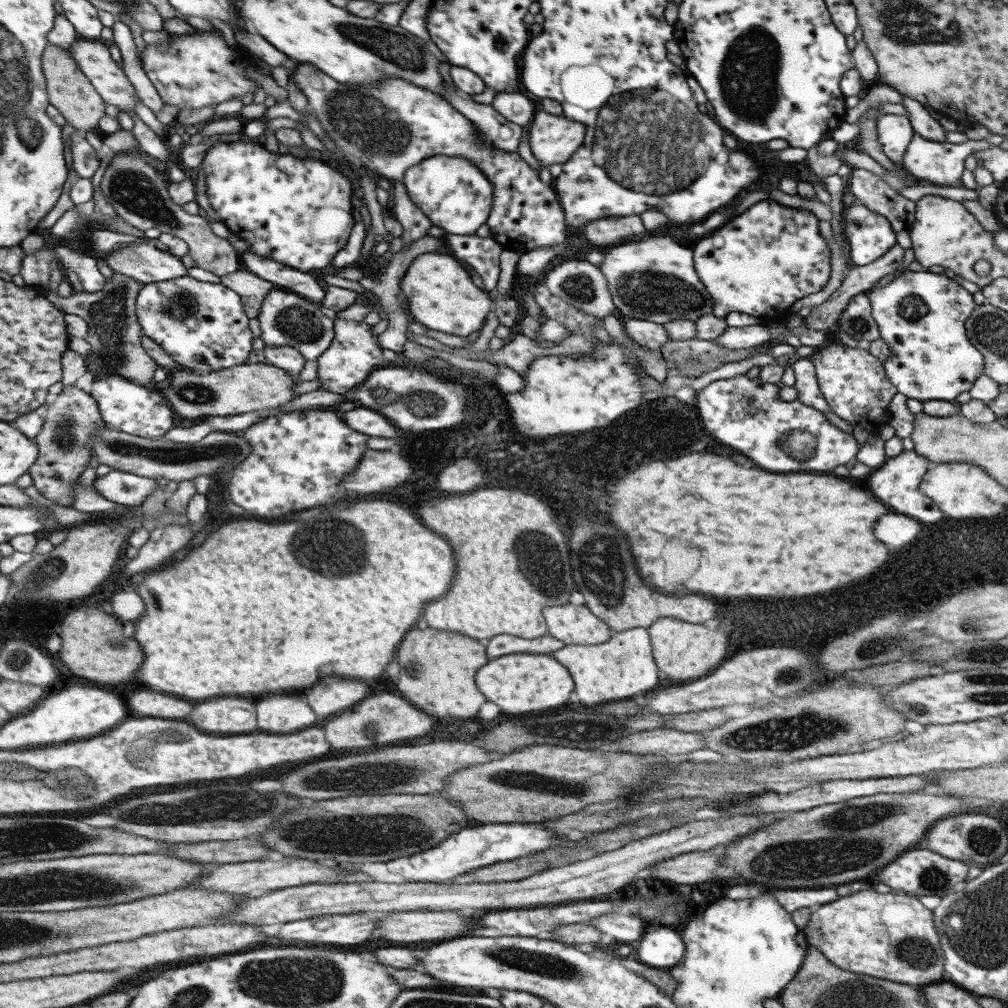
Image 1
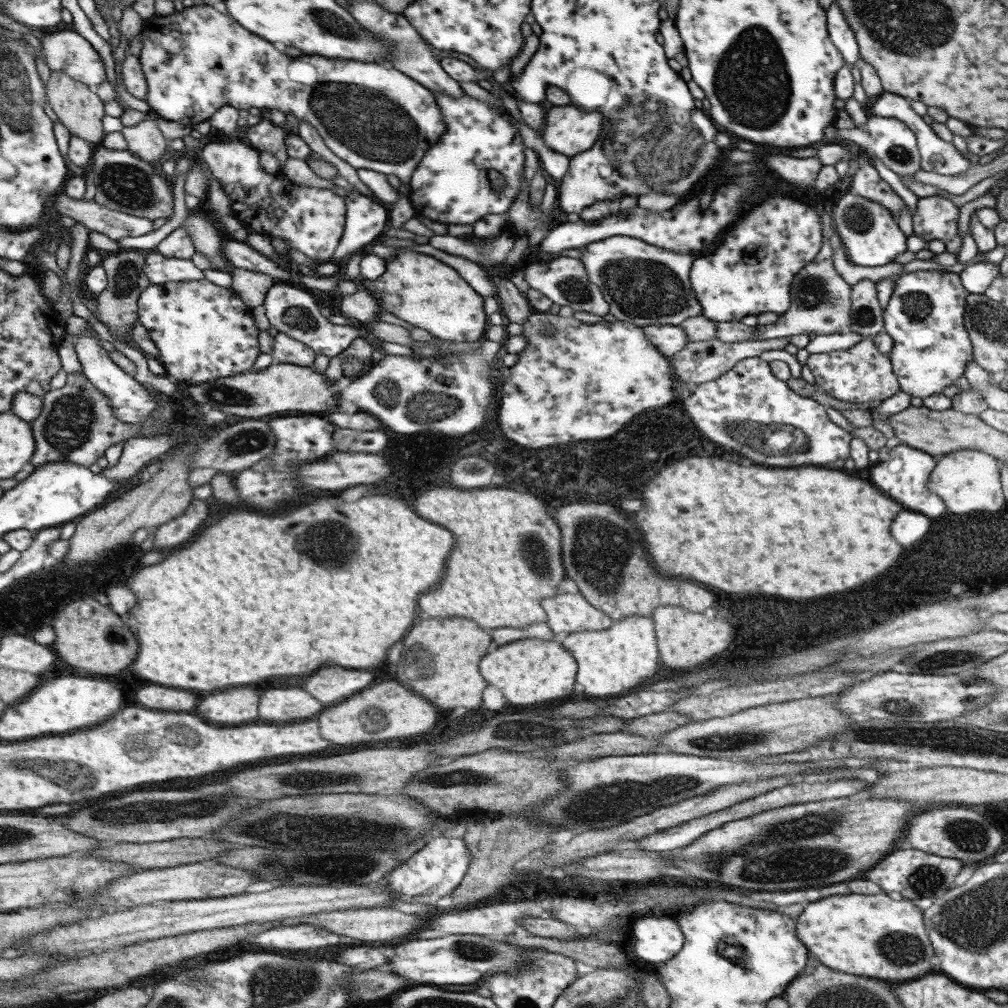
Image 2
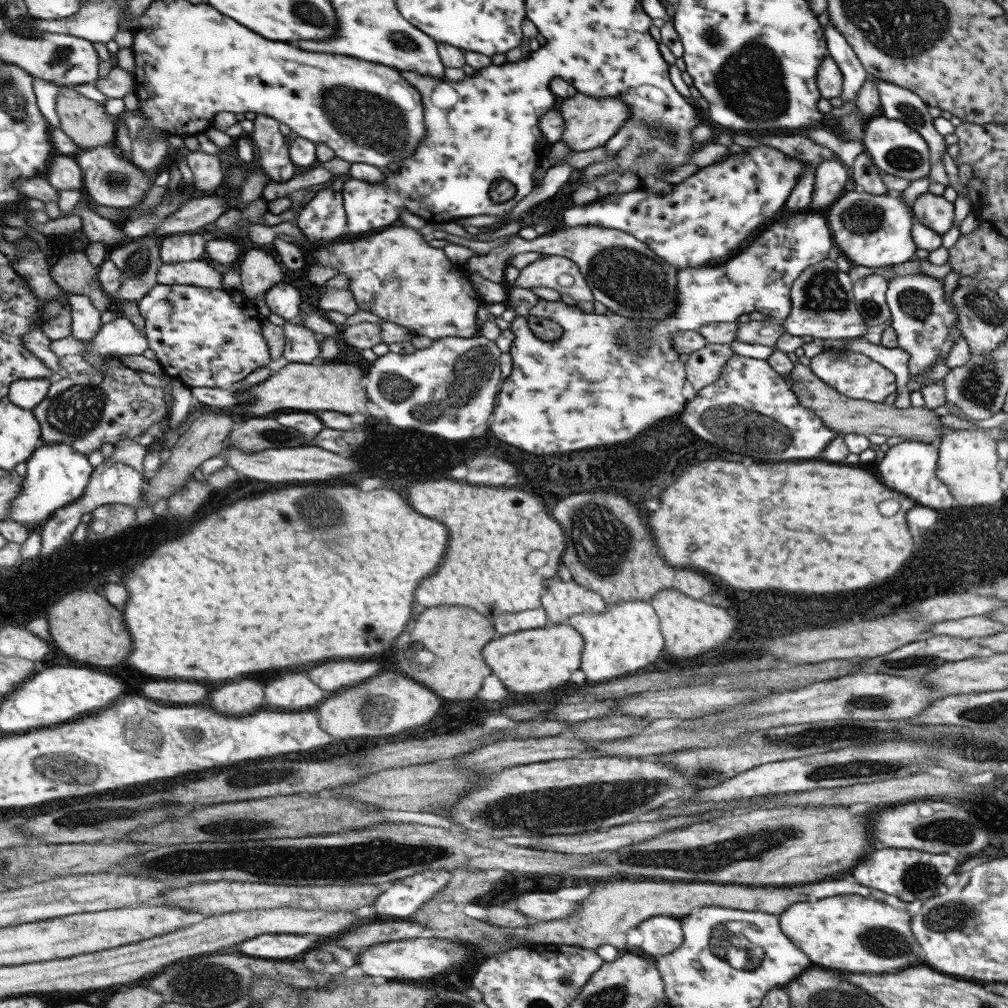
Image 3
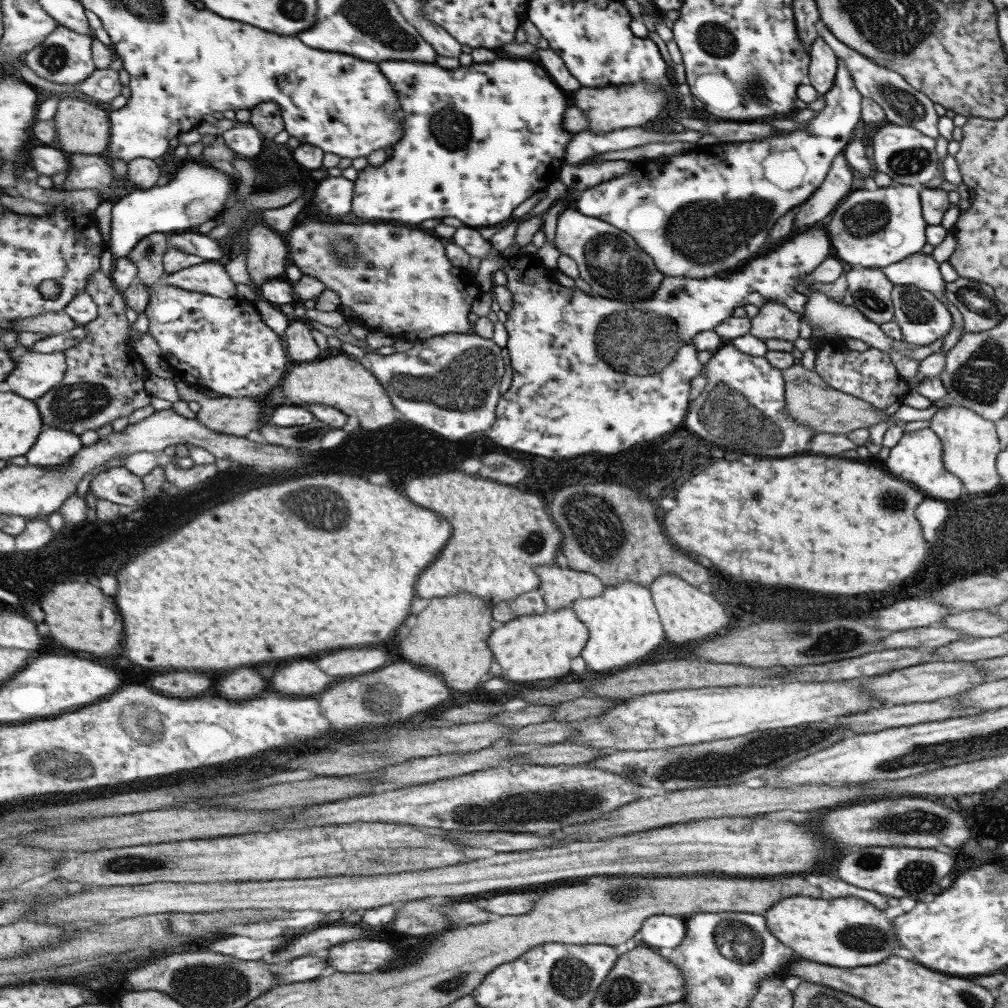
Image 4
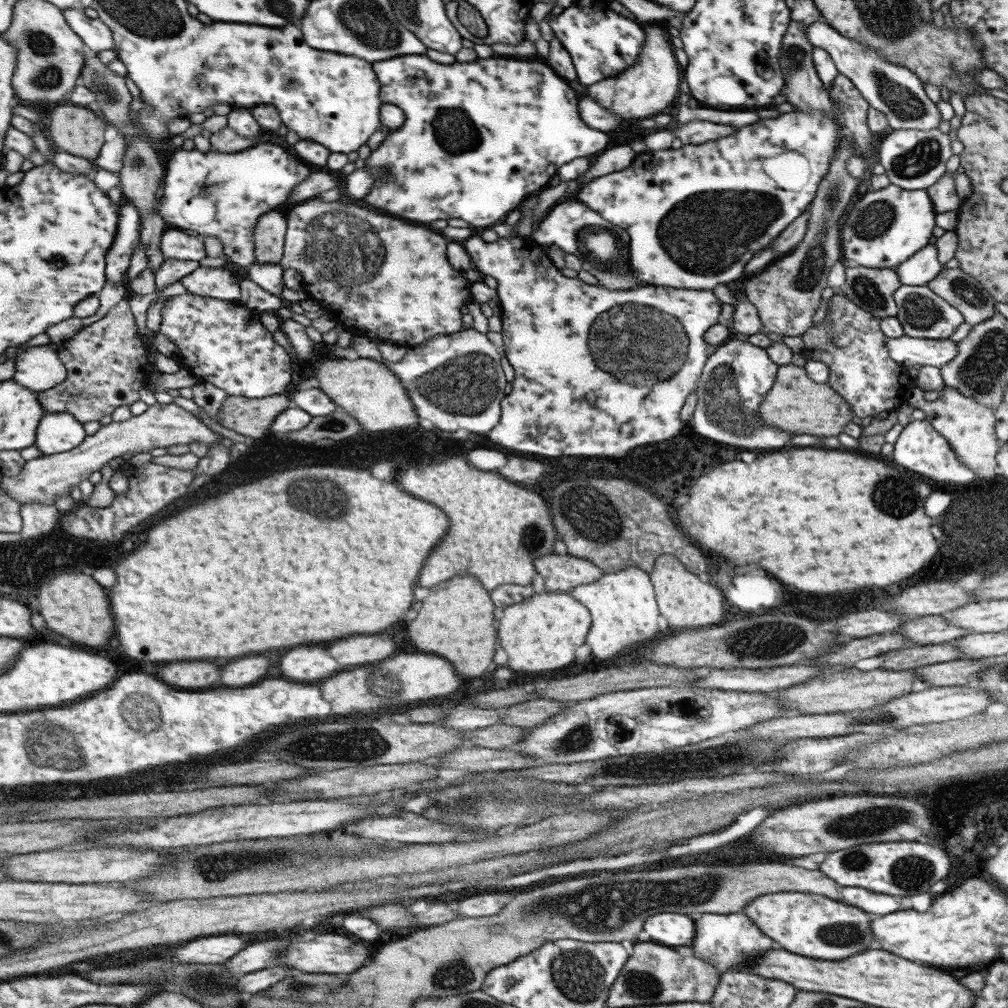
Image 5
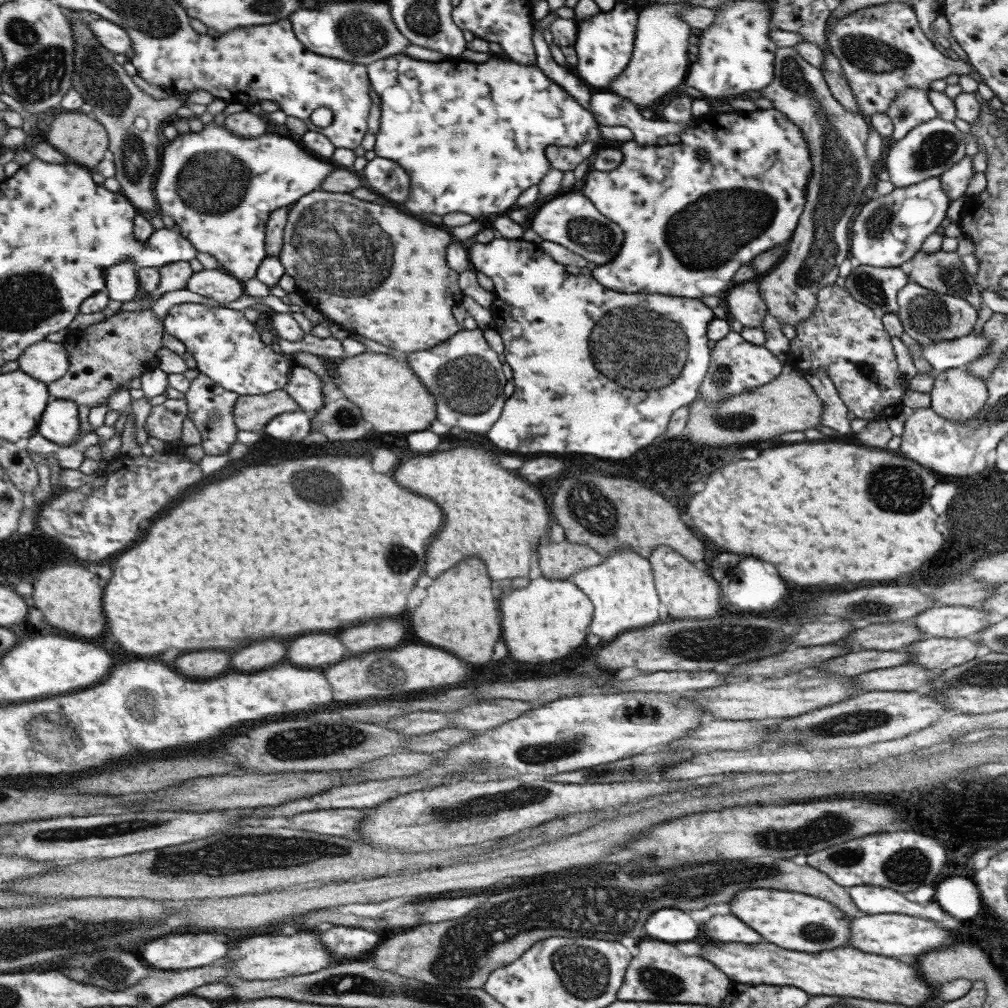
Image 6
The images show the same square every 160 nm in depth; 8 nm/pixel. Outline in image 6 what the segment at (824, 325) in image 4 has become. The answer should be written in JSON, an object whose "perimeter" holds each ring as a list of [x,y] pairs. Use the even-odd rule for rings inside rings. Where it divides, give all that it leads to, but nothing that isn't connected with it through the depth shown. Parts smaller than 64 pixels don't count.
{"perimeter":[[[969,333],[954,340],[940,341],[931,345],[918,345],[922,359],[935,370],[965,367],[990,348],[989,339],[983,333]]]}

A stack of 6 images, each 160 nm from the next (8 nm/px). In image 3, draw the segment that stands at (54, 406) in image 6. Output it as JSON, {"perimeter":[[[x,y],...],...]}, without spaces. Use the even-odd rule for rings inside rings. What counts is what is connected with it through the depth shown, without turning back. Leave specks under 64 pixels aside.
{"perimeter":[[[65,443],[41,445],[26,463],[28,473],[22,494],[14,500],[14,510],[10,518],[6,519],[13,519],[30,528],[43,526],[52,517],[54,510],[79,500],[89,487],[95,469],[86,454],[81,454],[76,448]]]}

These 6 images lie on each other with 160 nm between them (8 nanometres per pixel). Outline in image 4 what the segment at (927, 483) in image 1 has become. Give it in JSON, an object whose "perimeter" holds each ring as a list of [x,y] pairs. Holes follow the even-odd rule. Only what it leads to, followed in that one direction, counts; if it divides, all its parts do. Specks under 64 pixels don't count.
{"perimeter":[[[951,401],[948,405],[939,407],[928,421],[929,428],[941,441],[945,470],[957,476],[969,494],[983,494],[983,490],[993,490],[997,484],[1001,484],[996,471],[1000,442],[994,423]]]}

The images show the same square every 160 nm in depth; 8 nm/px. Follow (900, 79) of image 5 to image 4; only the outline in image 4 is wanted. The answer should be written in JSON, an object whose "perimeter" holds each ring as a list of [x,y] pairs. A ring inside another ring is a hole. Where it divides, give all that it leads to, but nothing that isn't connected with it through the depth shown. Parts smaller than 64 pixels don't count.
{"perimeter":[[[819,25],[818,29],[818,36],[825,41],[825,44],[833,51],[836,58],[843,63],[845,70],[848,70],[853,81],[853,86],[860,92],[860,95],[870,98],[883,109],[884,120],[897,126],[910,126],[919,129],[921,134],[930,136],[936,140],[938,135],[938,130],[936,129],[938,116],[933,109],[934,102],[931,102],[922,92],[915,90],[915,88],[895,71],[878,65],[873,60],[863,57],[856,50],[846,47],[825,26]]]}

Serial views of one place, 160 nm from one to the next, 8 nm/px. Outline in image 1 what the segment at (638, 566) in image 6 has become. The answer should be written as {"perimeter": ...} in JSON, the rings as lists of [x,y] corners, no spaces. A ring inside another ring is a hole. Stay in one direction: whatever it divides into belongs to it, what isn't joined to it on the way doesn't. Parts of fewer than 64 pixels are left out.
{"perimeter":[[[646,628],[610,631],[610,637],[599,644],[564,644],[551,655],[557,662],[567,667],[573,682],[572,692],[577,696],[579,705],[585,707],[627,700],[632,696],[653,692],[657,687],[658,668],[652,657]]]}

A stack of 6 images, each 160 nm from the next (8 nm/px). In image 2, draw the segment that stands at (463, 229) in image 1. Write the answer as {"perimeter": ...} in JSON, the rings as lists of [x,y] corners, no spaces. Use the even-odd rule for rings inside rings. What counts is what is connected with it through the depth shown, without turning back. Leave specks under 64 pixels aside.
{"perimeter":[[[434,90],[430,91],[435,97],[445,130],[439,140],[425,151],[409,176],[407,196],[411,209],[415,212],[414,215],[445,225],[472,226],[475,221],[482,219],[486,214],[505,213],[520,191],[520,176],[522,176],[524,166],[524,144],[521,135],[515,131],[509,119],[499,114],[500,110],[495,105],[481,102],[469,95],[453,98]],[[491,168],[499,172],[505,180],[505,187],[499,193],[493,192],[487,180],[487,171]]]}

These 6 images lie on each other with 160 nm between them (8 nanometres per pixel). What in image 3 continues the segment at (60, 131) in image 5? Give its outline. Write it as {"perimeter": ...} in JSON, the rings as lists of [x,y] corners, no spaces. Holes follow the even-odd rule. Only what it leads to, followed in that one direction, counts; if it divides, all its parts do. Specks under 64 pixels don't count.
{"perimeter":[[[61,85],[61,88],[57,110],[65,134],[70,136],[82,151],[113,144],[117,137],[117,118],[113,118],[106,111],[106,106],[81,94],[77,87]]]}

